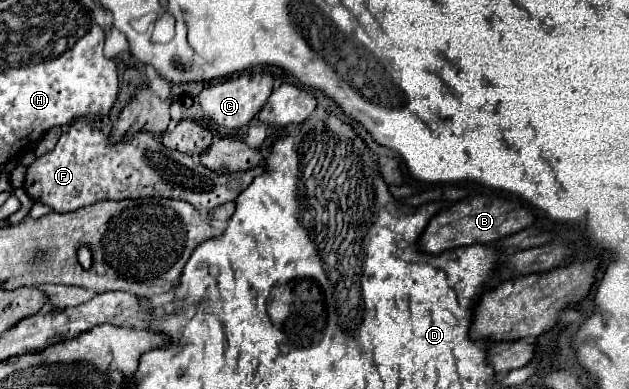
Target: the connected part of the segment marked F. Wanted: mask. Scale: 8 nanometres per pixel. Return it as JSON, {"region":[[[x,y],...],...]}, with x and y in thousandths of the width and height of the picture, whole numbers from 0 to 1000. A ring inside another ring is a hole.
{"region":[[[134,306],[111,321],[111,332],[95,352],[86,388],[60,404],[45,434],[38,460],[38,491],[51,517],[70,522],[83,532],[92,548],[121,542],[127,532],[149,527],[156,517],[194,517],[194,512],[226,512],[226,506],[270,506],[286,512],[312,537],[340,537],[347,527],[356,527],[362,517],[375,517],[375,506],[401,470],[404,455],[423,445],[423,424],[382,440],[382,445],[343,445],[331,429],[308,419],[302,398],[286,398],[286,388],[267,388],[258,378],[254,357],[242,352],[238,342],[223,342],[213,357],[203,357],[188,373],[172,368],[172,347],[165,347],[159,332],[143,326]]]}

